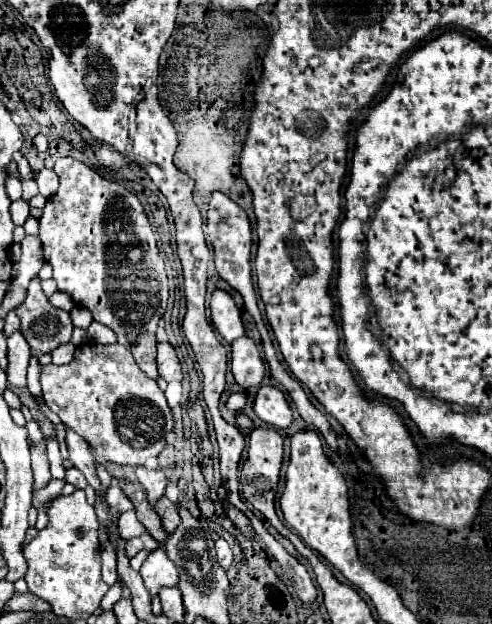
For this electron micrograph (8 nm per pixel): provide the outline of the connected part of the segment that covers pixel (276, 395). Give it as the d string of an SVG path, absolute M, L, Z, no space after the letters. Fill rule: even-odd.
M271 385L259 387L255 401L253 401L253 411L261 421L279 429L289 427L293 419L291 409L285 401L285 395L277 387L271 387Z

